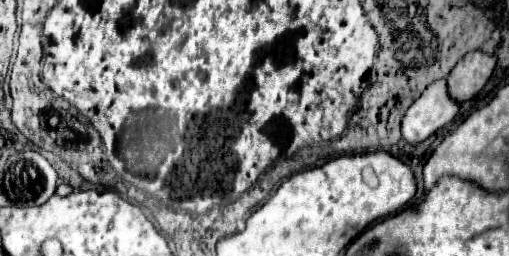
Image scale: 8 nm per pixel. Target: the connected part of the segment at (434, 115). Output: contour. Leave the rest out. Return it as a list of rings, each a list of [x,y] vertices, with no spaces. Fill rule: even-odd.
[[[446,80],[430,84],[424,94],[408,108],[402,120],[402,138],[416,146],[432,136],[438,128],[444,128],[456,114],[458,104],[450,100],[446,92]]]

